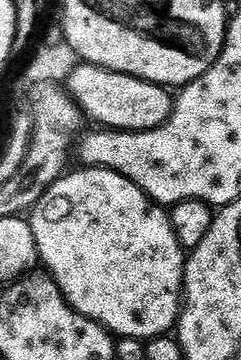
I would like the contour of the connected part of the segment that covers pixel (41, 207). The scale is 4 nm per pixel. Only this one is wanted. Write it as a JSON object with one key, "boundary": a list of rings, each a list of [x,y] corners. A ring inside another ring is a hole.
{"boundary":[[[80,169],[62,176],[33,207],[28,219],[44,269],[59,284],[73,309],[98,322],[110,334],[142,340],[168,335],[181,317],[187,261],[187,251],[179,244],[169,219],[170,211],[158,206],[119,172]]]}

